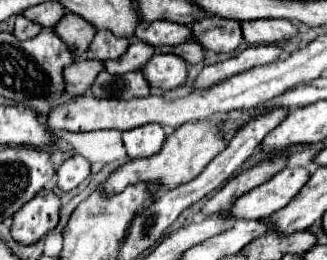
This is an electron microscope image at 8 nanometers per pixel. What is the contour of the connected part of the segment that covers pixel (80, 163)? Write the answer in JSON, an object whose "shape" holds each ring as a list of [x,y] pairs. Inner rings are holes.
{"shape":[[[72,155],[58,167],[58,187],[70,191],[78,187],[90,175],[90,171],[92,167],[88,159],[84,159],[82,155]]]}

